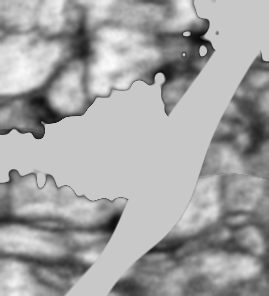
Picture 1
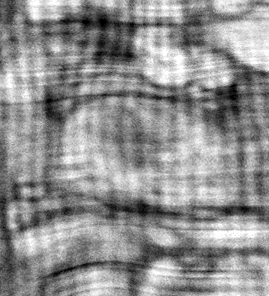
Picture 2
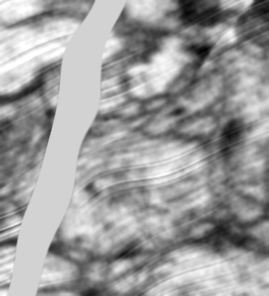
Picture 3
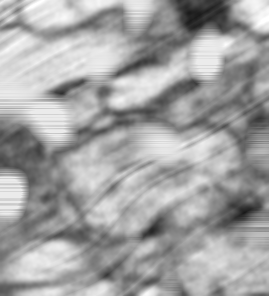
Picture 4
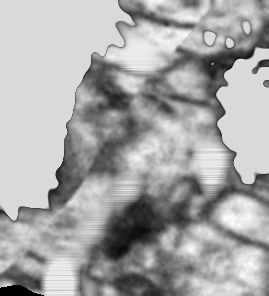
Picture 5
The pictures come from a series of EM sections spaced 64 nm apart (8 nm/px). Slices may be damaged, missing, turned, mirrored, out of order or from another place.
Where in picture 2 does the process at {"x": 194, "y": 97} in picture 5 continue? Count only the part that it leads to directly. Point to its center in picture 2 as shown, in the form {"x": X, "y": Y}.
{"x": 216, "y": 71}

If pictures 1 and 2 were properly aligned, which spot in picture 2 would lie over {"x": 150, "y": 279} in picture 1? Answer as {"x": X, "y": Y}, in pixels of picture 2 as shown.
{"x": 131, "y": 238}

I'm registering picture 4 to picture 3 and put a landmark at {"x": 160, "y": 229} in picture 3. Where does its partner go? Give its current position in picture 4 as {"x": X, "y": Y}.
{"x": 196, "y": 206}

